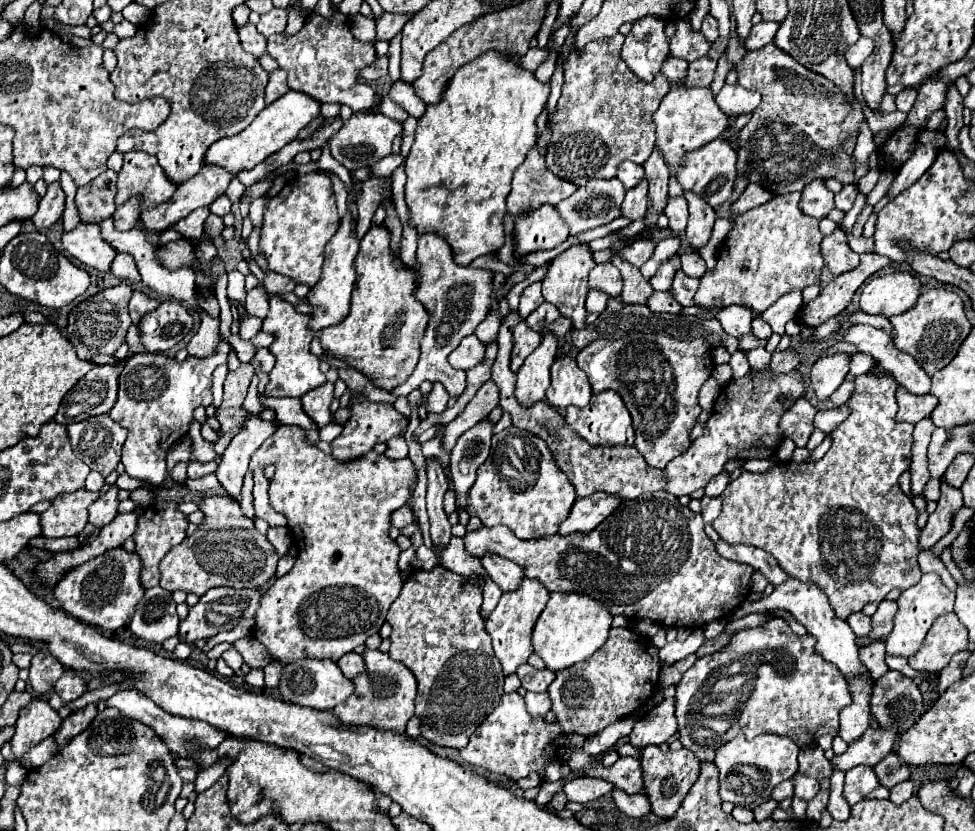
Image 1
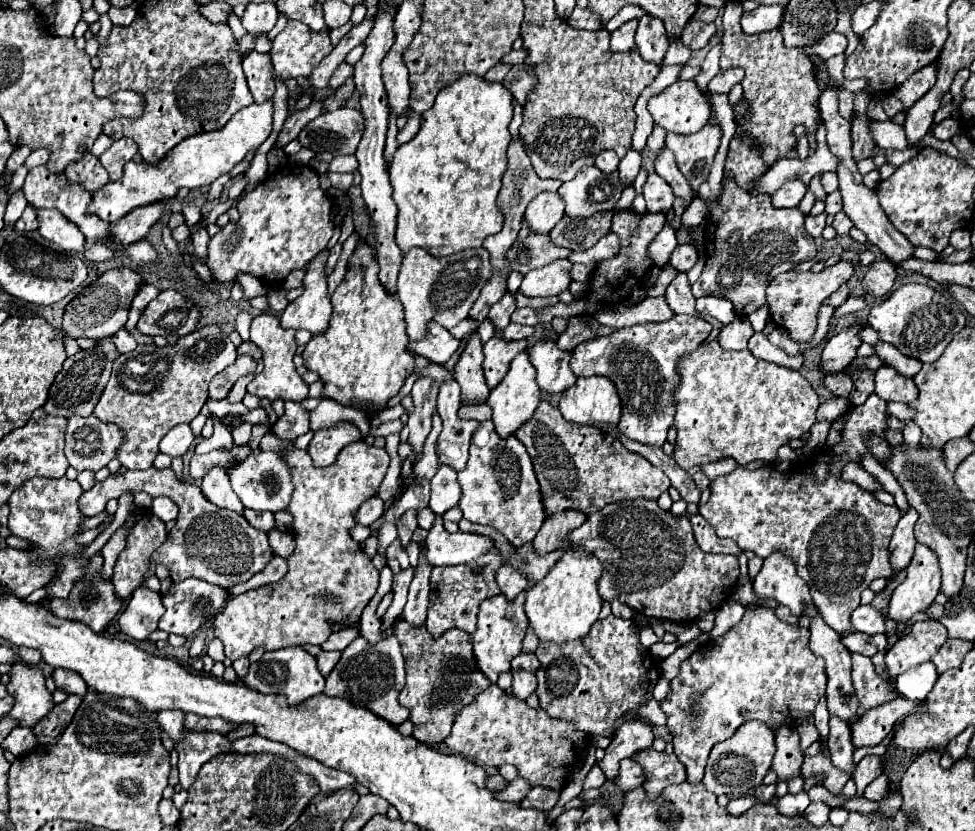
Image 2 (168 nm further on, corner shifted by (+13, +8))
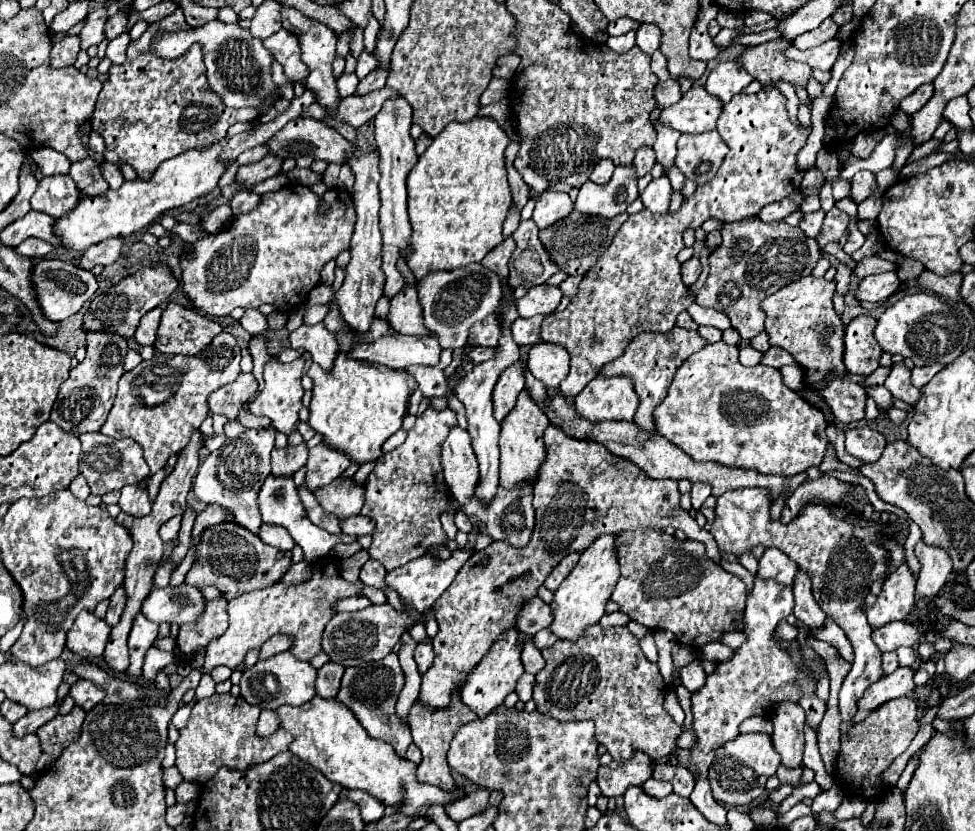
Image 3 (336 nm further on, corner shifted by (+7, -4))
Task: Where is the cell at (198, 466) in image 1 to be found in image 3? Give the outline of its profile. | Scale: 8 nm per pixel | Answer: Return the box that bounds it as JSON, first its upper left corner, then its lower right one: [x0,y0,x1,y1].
[193,428,275,534]

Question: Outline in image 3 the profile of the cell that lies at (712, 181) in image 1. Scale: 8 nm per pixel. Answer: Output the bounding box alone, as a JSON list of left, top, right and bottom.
[677,130,727,184]

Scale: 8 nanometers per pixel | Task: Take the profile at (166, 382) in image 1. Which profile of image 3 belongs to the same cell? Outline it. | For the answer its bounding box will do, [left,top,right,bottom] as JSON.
[99,332,241,474]

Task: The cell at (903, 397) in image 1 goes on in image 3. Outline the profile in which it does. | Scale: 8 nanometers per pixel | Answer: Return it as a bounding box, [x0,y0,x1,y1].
[885,364,921,406]

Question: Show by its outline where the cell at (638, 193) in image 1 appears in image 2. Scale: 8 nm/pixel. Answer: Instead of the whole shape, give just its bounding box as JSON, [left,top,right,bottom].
[619,148,641,186]

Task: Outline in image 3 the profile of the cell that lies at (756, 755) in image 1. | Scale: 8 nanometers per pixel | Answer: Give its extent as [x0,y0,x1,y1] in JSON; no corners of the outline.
[709,734,781,806]

